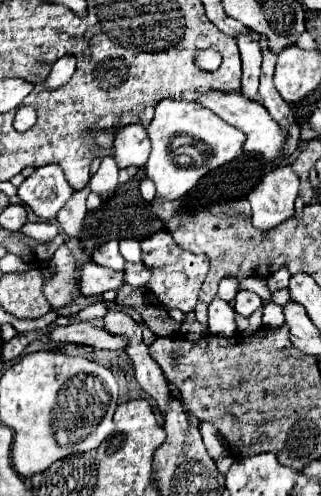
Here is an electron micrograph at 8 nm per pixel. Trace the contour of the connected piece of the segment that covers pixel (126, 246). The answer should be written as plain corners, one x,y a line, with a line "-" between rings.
127,238
119,242
119,252
127,262
141,262
141,246
137,240

